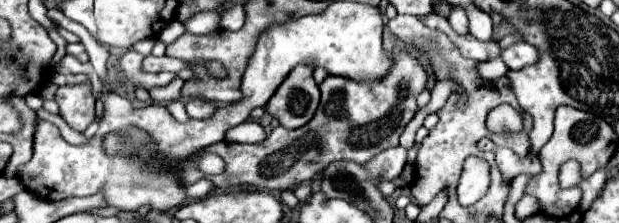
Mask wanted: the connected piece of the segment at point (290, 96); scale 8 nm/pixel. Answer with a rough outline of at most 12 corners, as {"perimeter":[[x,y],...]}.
{"perimeter":[[297,65],[265,109],[283,127],[311,121],[319,105],[313,65]]}

